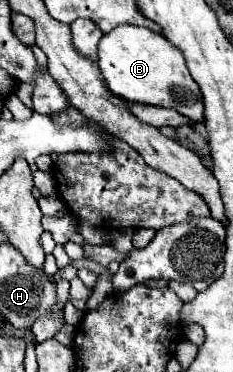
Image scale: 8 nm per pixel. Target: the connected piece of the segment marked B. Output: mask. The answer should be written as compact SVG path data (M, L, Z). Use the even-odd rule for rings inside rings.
M116 27L100 39L98 57L100 75L106 79L108 89L114 95L126 101L174 109L192 123L204 121L204 103L200 87L192 79L182 51L176 49L164 35L144 27Z

